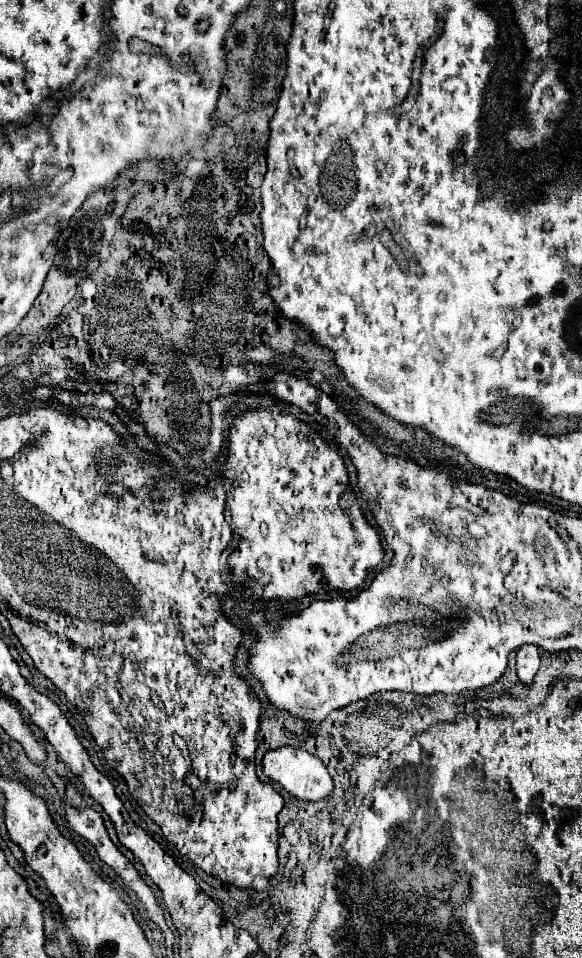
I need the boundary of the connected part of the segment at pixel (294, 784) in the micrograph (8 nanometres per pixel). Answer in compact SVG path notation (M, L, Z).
M282 746L282 748L276 748L276 750L268 750L264 760L262 760L262 768L264 768L264 774L276 782L280 782L280 786L284 790L288 790L292 796L300 798L300 800L324 800L332 788L334 788L334 782L332 782L332 776L328 774L324 762L302 750L302 748L294 748L294 746Z

